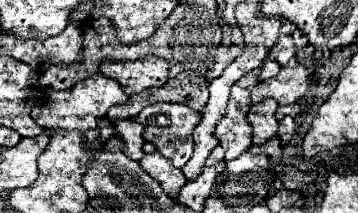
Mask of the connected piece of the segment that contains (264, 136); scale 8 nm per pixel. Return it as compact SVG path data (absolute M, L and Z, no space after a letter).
M252 106L250 108L250 124L252 124L252 128L254 128L254 136L252 136L252 142L254 144L264 144L264 142L268 142L272 136L276 136L276 132L278 132L278 120L274 118L274 116L258 116L256 112L254 112L254 108L258 108L258 106Z

